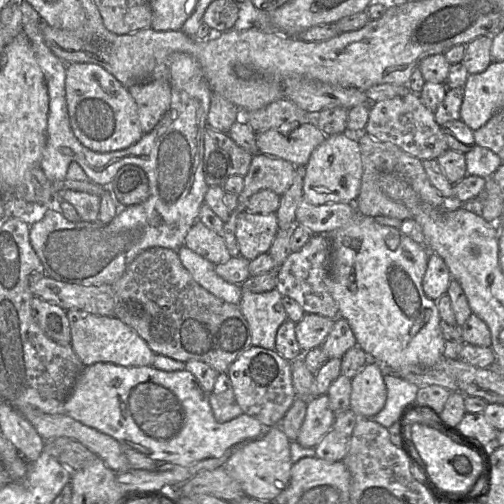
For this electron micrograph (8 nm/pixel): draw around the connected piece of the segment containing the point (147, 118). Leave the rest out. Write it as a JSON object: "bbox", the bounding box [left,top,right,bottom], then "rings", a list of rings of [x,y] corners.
{"bbox":[127,79,171,132],"rings":[[[157,79],[127,88],[137,104],[142,132],[150,132],[167,112],[171,103],[171,88],[167,79]]]}

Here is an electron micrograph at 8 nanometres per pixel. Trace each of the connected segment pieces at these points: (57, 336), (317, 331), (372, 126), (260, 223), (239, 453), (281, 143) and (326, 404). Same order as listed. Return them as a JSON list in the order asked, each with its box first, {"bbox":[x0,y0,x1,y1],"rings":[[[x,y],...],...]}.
[{"bbox":[31,297,71,345],"rings":[[[39,297],[31,300],[31,310],[35,321],[48,338],[61,345],[71,344],[67,311]]]},{"bbox":[295,313,333,353],"rings":[[[305,313],[295,327],[297,342],[302,353],[321,346],[331,332],[333,325],[333,319],[318,314]]]},{"bbox":[364,91,449,161],"rings":[[[412,91],[405,95],[371,103],[364,131],[374,139],[390,142],[422,161],[437,159],[449,149],[434,113],[421,102],[419,95]]]},{"bbox":[235,210,277,261],"rings":[[[247,210],[241,212],[237,217],[235,230],[239,255],[252,261],[267,253],[277,232],[276,213],[253,214]]]},{"bbox":[224,425,291,501],"rings":[[[279,425],[265,429],[262,435],[234,451],[224,465],[226,472],[254,499],[273,501],[289,484],[291,477],[290,440]]]},{"bbox":[256,121,326,167],"rings":[[[308,121],[288,133],[276,129],[256,133],[256,144],[259,153],[282,158],[296,167],[305,167],[313,150],[326,137],[312,121]]]},{"bbox":[296,394,335,448],"rings":[[[327,394],[309,399],[296,442],[304,448],[315,448],[332,429],[334,421],[335,413],[330,406],[330,399]]]}]

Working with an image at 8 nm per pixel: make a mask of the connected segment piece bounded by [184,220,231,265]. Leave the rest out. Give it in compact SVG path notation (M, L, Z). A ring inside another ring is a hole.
M198 220L188 231L184 246L214 265L226 263L231 258L223 237Z

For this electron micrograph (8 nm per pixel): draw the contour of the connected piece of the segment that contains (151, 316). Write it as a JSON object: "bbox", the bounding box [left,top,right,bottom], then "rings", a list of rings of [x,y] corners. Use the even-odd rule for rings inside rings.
{"bbox":[111,247,252,373],"rings":[[[153,247],[143,251],[111,285],[115,294],[114,317],[134,329],[155,354],[184,363],[202,361],[222,373],[252,346],[249,324],[239,305],[228,303],[199,285],[182,265],[175,250]]]}

